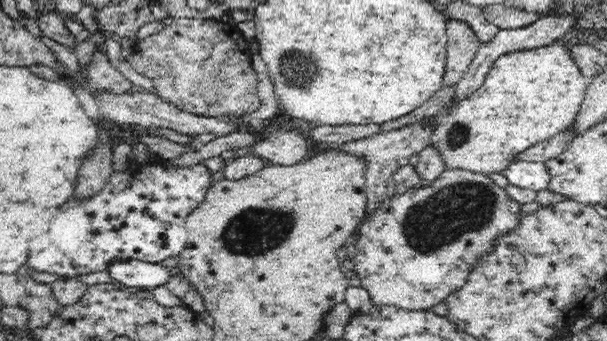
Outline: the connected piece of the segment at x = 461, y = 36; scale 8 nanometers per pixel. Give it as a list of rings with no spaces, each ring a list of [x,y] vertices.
[[[447,17],[446,28],[449,52],[447,52],[447,72],[444,83],[457,84],[471,68],[482,42],[469,23],[463,19]]]

